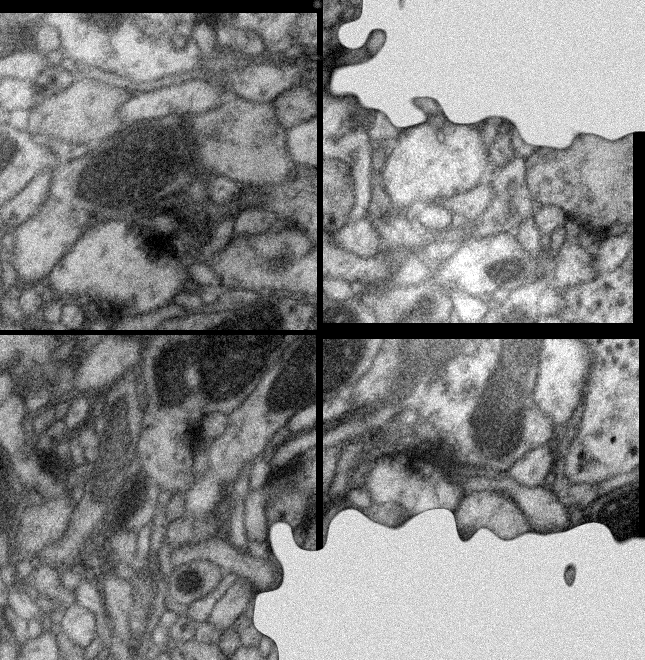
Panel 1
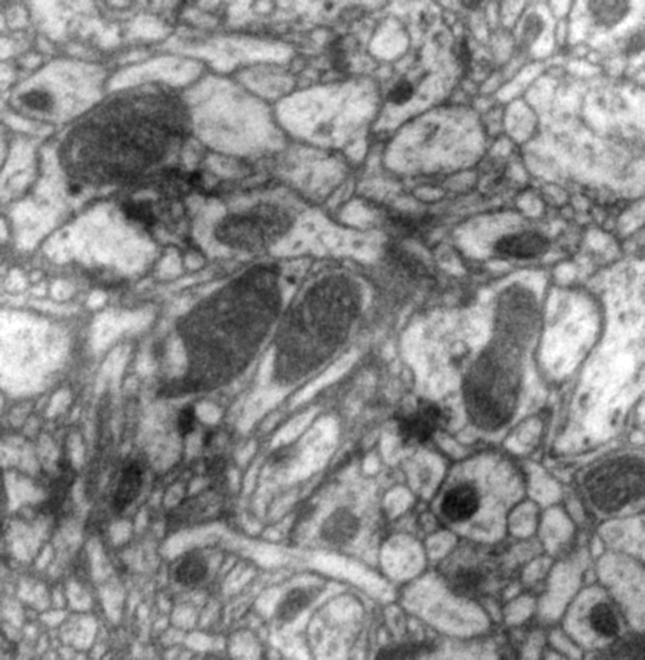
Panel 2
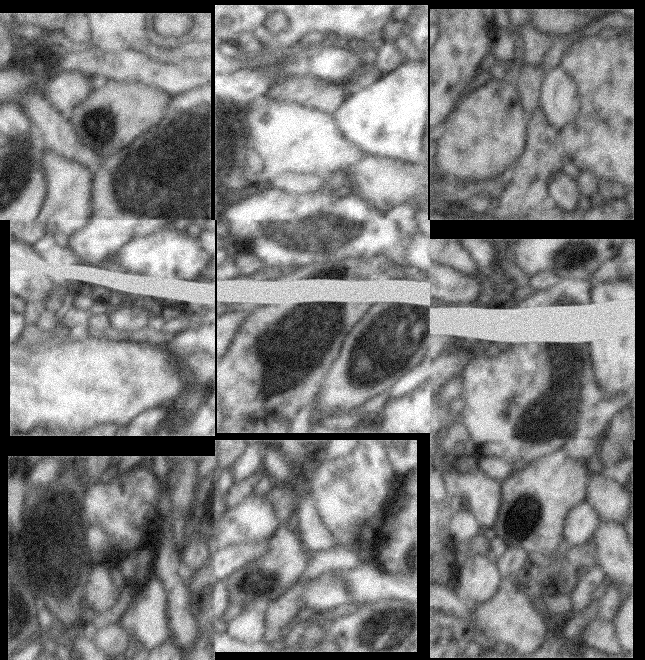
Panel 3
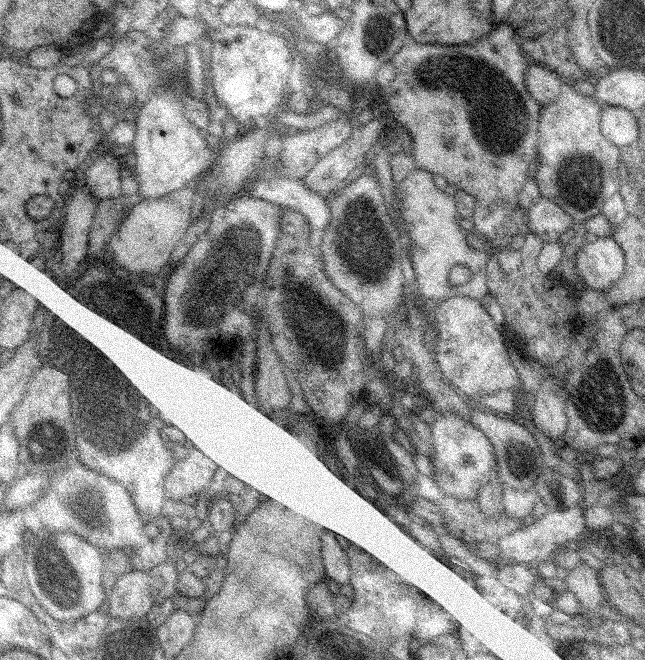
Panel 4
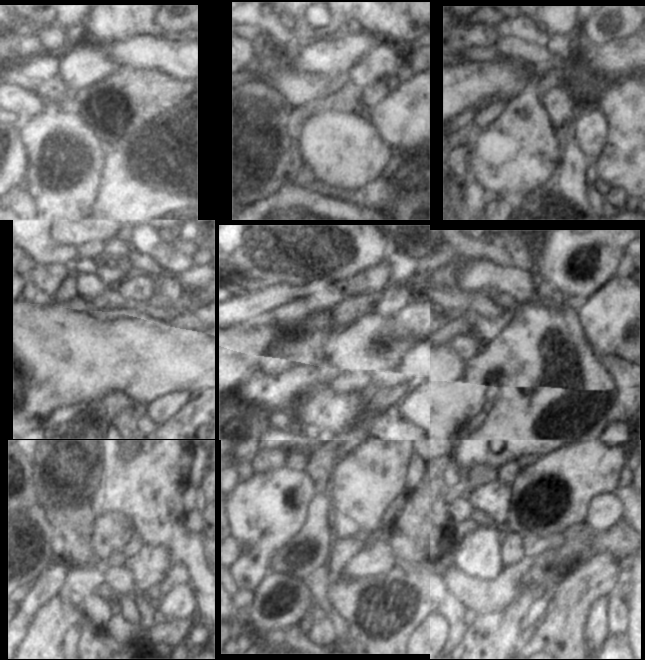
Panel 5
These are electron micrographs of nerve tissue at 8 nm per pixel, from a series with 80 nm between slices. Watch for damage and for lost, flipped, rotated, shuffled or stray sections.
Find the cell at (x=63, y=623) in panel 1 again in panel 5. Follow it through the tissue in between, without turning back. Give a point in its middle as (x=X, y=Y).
(x=179, y=604)

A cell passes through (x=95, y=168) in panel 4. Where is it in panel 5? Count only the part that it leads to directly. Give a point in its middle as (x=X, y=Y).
(x=382, y=62)

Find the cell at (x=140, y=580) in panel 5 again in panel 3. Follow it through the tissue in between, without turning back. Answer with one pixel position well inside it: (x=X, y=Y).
(x=146, y=616)

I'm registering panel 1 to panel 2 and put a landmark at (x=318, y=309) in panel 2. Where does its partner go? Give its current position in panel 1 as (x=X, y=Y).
(x=332, y=345)

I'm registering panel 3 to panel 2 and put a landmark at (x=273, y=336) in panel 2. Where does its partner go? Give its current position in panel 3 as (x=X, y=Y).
(x=335, y=353)

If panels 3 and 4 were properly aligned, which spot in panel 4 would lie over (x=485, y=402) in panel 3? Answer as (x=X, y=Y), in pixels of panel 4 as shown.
(x=445, y=164)

